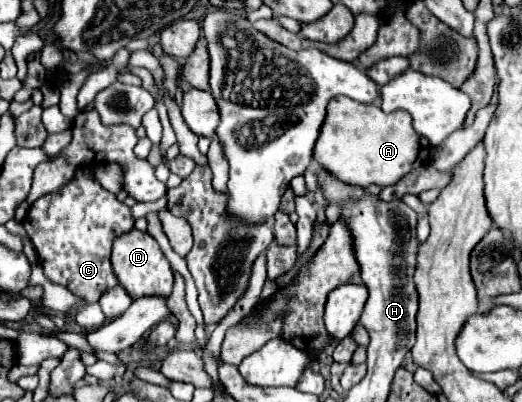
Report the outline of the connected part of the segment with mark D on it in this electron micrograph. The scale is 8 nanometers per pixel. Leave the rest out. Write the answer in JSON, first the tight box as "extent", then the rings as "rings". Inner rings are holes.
{"extent":[112,230,172,300],"rings":[[[132,230],[120,238],[116,238],[112,248],[112,268],[120,282],[120,286],[136,300],[142,296],[162,296],[168,298],[172,294],[172,270],[170,262],[162,254],[158,242],[140,230]]]}

